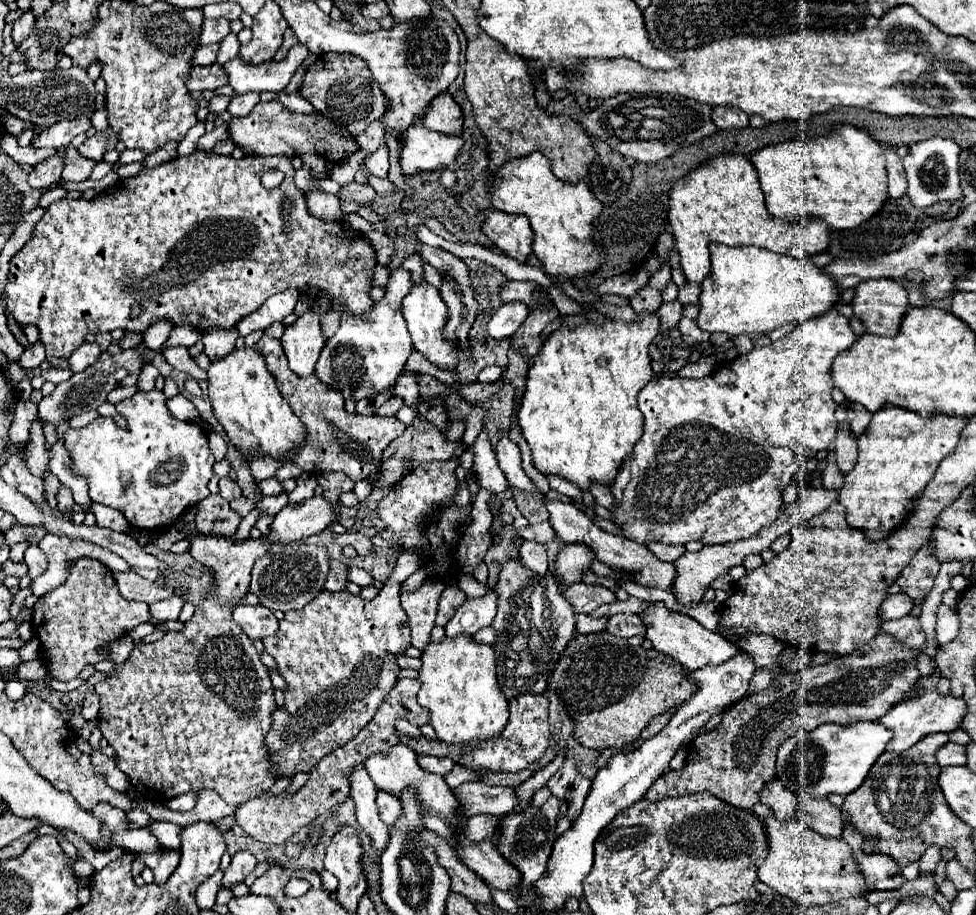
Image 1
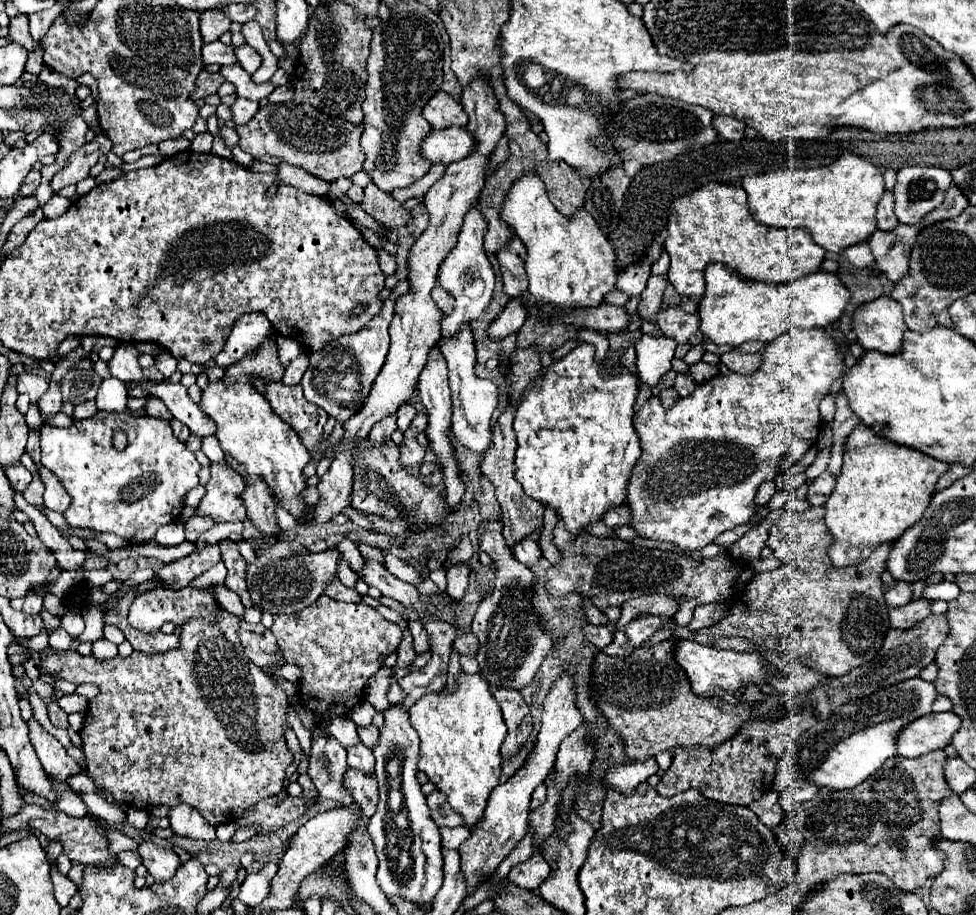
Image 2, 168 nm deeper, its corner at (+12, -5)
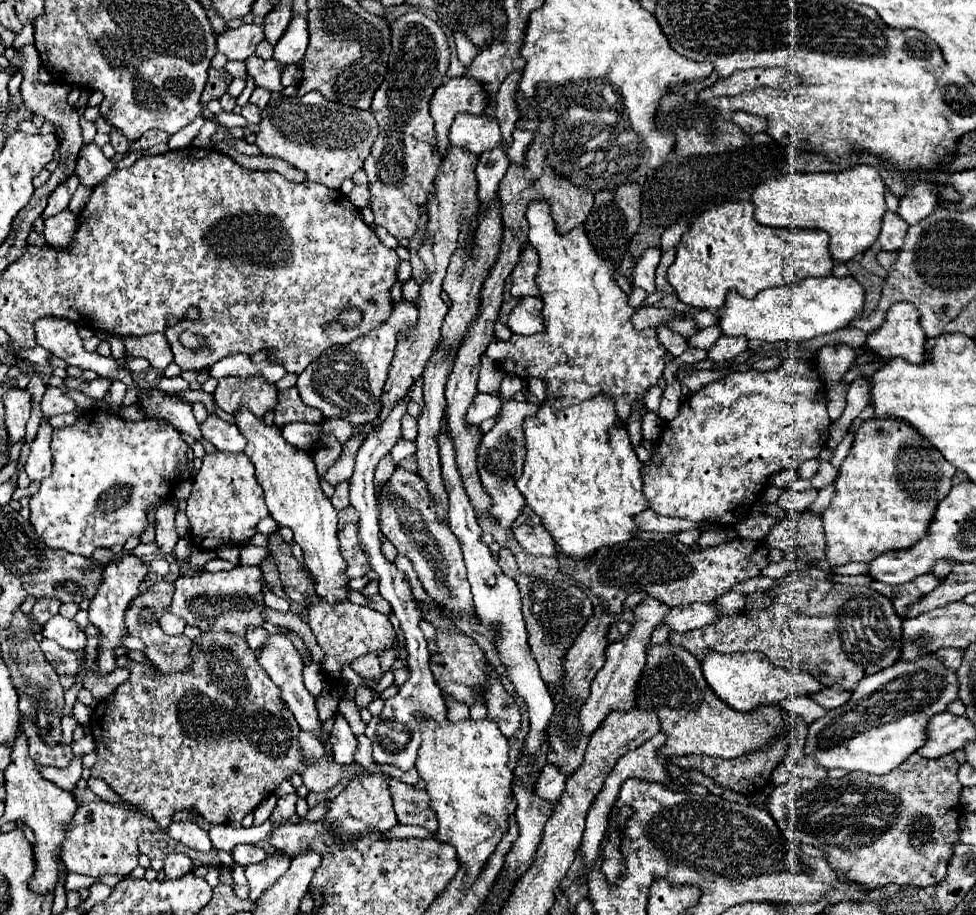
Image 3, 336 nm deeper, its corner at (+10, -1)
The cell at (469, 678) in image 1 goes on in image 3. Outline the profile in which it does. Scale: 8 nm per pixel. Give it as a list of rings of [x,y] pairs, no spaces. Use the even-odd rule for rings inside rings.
[[[416,714],[420,720],[422,746],[418,750],[416,768],[426,782],[430,808],[438,816],[438,840],[456,848],[458,860],[466,864],[466,884],[470,886],[480,874],[486,858],[496,850],[502,834],[508,830],[508,816],[516,810],[510,792],[512,772],[508,770],[508,740],[490,718],[440,724],[432,718]]]

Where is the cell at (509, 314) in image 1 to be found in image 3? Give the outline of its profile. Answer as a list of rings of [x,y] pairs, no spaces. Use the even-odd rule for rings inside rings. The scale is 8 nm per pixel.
[[[528,296],[518,300],[514,310],[508,316],[508,328],[514,334],[536,334],[542,330],[542,318],[540,318],[542,302],[540,298]]]

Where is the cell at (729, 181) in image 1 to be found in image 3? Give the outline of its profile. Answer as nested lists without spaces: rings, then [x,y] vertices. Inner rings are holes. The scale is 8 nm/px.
[[[738,200],[712,206],[690,222],[680,244],[676,246],[676,260],[668,268],[668,282],[684,304],[690,304],[694,308],[718,310],[724,306],[726,292],[732,288],[738,290],[744,298],[754,298],[764,288],[794,284],[812,276],[828,276],[832,266],[834,260],[828,252],[828,234],[824,230],[790,230],[762,226],[754,220],[754,202]]]

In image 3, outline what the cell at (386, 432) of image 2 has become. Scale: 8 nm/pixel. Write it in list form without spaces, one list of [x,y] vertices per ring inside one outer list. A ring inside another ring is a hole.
[[[386,454],[384,458],[380,458],[380,462],[378,462],[378,466],[376,466],[376,476],[374,476],[376,490],[382,486],[382,482],[386,482],[386,480],[392,476],[394,468],[396,468],[396,464],[394,464],[394,460],[392,460],[392,454]]]

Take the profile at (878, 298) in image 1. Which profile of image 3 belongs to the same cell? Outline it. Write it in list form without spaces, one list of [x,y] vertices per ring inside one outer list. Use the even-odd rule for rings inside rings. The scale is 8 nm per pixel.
[[[896,302],[882,326],[868,334],[866,346],[882,358],[904,358],[912,364],[924,360],[926,334],[918,324],[918,310],[910,302]]]

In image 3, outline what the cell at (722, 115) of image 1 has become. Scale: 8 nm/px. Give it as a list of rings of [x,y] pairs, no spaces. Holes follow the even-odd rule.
[[[734,112],[732,122],[736,126],[740,126],[742,132],[746,132],[746,134],[756,134],[756,132],[766,130],[766,120],[764,118],[758,118],[758,116],[752,116],[752,114],[746,114],[746,112]]]

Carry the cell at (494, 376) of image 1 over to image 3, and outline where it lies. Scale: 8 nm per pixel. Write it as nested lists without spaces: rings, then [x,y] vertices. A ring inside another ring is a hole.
[[[532,200],[526,210],[526,220],[530,224],[528,242],[538,250],[540,268],[536,274],[540,298],[544,302],[542,334],[523,336],[513,334],[508,342],[492,340],[486,356],[500,364],[500,368],[508,374],[516,374],[520,378],[542,378],[546,380],[548,396],[556,396],[556,408],[580,404],[584,400],[594,398],[598,392],[608,392],[616,400],[616,412],[622,422],[628,420],[632,406],[644,398],[646,390],[658,382],[664,370],[664,352],[666,348],[658,342],[654,330],[640,333],[634,330],[630,316],[632,308],[628,306],[628,296],[616,284],[614,264],[606,260],[590,242],[584,226],[576,226],[568,234],[558,234],[556,222],[550,212],[550,204],[546,200]]]

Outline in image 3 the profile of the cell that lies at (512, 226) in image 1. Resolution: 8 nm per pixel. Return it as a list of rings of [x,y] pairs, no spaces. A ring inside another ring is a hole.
[[[526,244],[522,248],[520,260],[512,272],[512,296],[524,298],[524,296],[538,296],[538,286],[534,282],[534,276],[538,272],[538,252],[534,246]]]

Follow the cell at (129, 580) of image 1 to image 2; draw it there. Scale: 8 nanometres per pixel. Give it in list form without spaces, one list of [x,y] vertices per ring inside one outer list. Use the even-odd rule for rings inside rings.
[[[184,588],[184,590],[150,590],[142,596],[138,596],[128,612],[128,622],[130,626],[134,626],[136,630],[142,632],[154,632],[160,630],[160,626],[164,622],[174,622],[174,624],[184,624],[190,618],[204,618],[210,614],[216,614],[220,610],[220,604],[216,602],[216,598],[212,596],[210,590],[202,588]]]

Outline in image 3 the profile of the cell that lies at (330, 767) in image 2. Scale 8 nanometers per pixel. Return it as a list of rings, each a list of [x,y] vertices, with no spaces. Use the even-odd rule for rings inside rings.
[[[270,634],[270,636],[268,636],[268,642],[258,650],[258,664],[264,668],[264,672],[270,676],[270,680],[272,680],[276,686],[280,686],[280,690],[282,690],[282,700],[284,700],[286,706],[292,710],[298,726],[300,726],[302,730],[314,734],[322,744],[326,744],[326,746],[328,746],[328,750],[326,750],[326,760],[334,760],[330,742],[324,742],[324,740],[322,740],[324,728],[322,728],[322,722],[320,722],[320,718],[318,718],[318,710],[316,710],[316,706],[314,706],[314,698],[308,694],[308,690],[306,690],[304,684],[302,684],[302,666],[304,666],[304,662],[302,662],[298,650],[294,648],[294,644],[292,644],[288,638],[280,636],[280,634]]]

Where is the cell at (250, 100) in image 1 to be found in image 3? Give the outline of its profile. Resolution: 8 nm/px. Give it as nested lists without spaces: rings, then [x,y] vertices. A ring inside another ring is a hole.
[[[248,102],[246,106],[242,106],[242,116],[244,116],[248,122],[258,124],[258,122],[260,122],[260,108],[258,108],[256,104]]]

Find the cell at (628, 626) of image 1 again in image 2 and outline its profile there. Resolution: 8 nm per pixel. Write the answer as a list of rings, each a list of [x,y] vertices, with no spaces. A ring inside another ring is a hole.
[[[642,616],[634,622],[630,622],[626,626],[626,636],[630,638],[630,642],[634,646],[640,646],[644,644],[646,640],[650,640],[654,636],[656,630],[664,628],[666,626],[666,620],[664,618],[656,618],[656,616]]]

